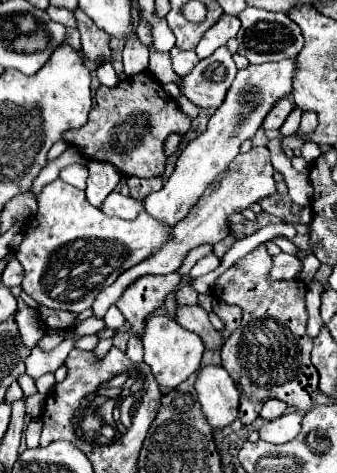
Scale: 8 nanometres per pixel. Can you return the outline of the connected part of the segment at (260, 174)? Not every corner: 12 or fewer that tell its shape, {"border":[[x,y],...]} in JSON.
{"border":[[266,147],[238,155],[166,243],[92,303],[104,317],[128,285],[168,275],[198,245],[230,235],[228,217],[276,193]]}

